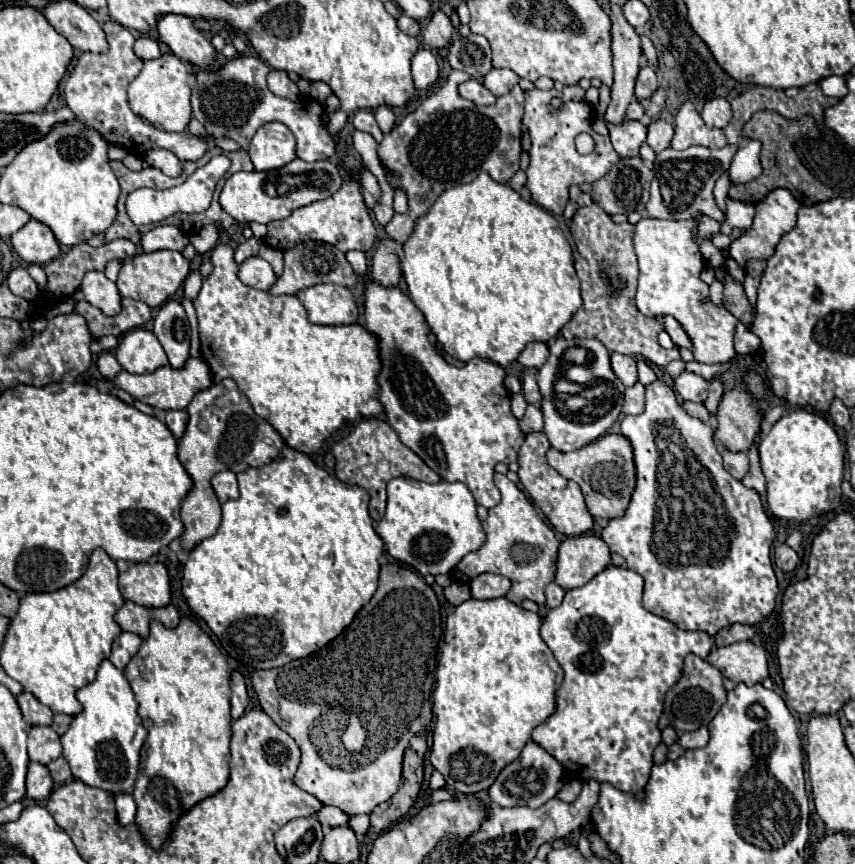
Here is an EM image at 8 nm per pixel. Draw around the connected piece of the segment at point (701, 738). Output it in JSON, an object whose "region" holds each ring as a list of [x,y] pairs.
{"region":[[[705,726],[699,730],[693,730],[693,732],[683,732],[683,734],[679,734],[679,740],[677,740],[677,744],[685,750],[687,748],[703,748],[707,742],[709,742],[709,730]]]}

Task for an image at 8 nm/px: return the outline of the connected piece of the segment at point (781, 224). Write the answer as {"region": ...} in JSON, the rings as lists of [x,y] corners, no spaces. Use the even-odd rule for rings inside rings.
{"region":[[[775,188],[771,190],[761,202],[755,204],[757,208],[757,214],[753,218],[753,224],[749,228],[745,228],[741,232],[741,236],[737,240],[731,242],[729,246],[729,256],[741,266],[745,268],[745,264],[749,260],[767,260],[773,252],[775,252],[775,246],[779,242],[779,238],[785,234],[785,232],[791,232],[795,228],[795,220],[797,220],[797,210],[799,210],[799,202],[793,198],[793,194],[785,188]]]}

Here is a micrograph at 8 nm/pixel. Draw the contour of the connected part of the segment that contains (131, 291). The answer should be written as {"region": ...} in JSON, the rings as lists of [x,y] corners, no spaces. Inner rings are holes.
{"region":[[[157,250],[149,254],[137,254],[123,262],[117,278],[117,288],[123,298],[133,298],[149,304],[151,308],[159,308],[167,302],[171,294],[177,292],[177,288],[183,284],[183,280],[189,274],[189,260],[181,252],[173,250]]]}

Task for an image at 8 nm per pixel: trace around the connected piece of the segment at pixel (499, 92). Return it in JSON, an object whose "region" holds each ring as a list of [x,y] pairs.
{"region":[[[493,68],[489,74],[485,74],[483,84],[495,94],[495,96],[503,96],[505,92],[509,92],[515,84],[519,82],[519,76],[509,70],[509,68]]]}

